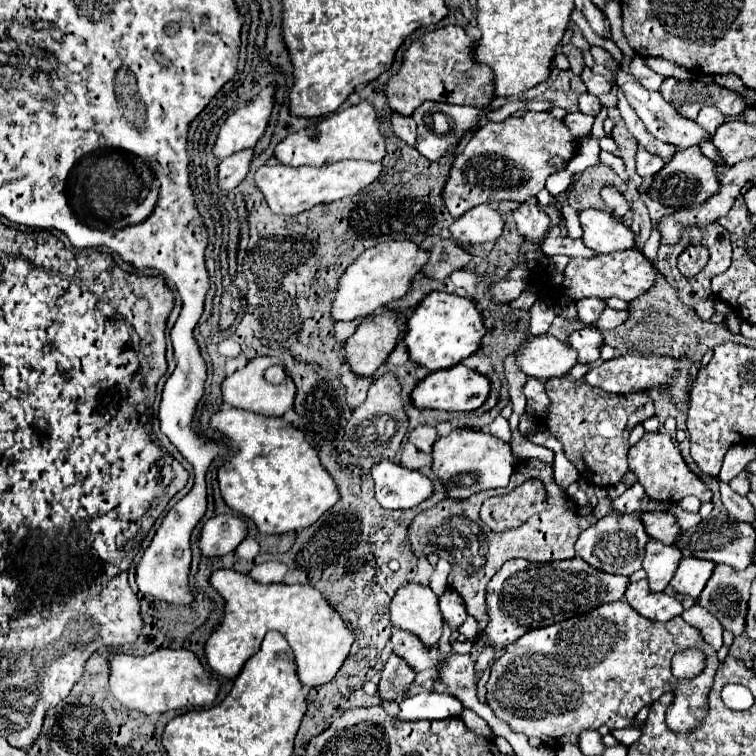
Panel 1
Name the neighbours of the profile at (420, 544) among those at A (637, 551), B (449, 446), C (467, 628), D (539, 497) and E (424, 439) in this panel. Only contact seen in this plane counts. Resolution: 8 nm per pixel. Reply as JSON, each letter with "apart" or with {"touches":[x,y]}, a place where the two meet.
{"A":{"touches":[579,534]},"B":{"touches":[486,489]},"C":{"touches":[475,617]},"D":{"touches":[508,493]},"E":"apart"}

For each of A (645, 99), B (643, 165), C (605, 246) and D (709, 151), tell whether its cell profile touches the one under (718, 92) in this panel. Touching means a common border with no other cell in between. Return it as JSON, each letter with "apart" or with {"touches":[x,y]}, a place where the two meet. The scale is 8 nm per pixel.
{"A":{"touches":[674,106]},"B":"apart","C":"apart","D":"apart"}

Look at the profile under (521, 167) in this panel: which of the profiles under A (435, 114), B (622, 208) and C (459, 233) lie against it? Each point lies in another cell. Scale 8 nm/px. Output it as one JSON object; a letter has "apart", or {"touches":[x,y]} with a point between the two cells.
{"A":{"touches":[498,121]},"B":"apart","C":{"touches":[473,207]}}

